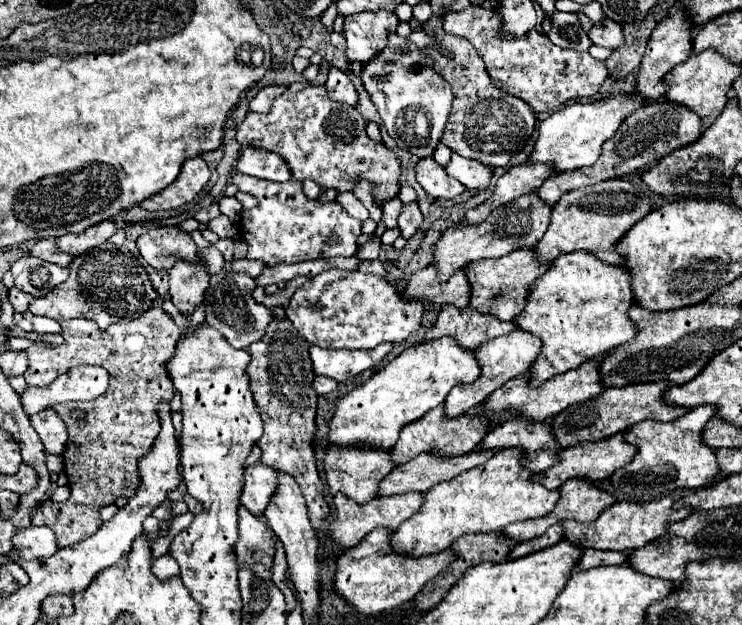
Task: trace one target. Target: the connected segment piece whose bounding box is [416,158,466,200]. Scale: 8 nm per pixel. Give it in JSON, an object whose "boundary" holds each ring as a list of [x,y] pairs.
{"boundary":[[[422,158],[416,164],[416,178],[420,182],[420,186],[438,200],[448,200],[448,198],[456,198],[458,194],[462,194],[466,188],[462,184],[458,184],[458,180],[450,178],[442,166],[438,166],[432,158]]]}

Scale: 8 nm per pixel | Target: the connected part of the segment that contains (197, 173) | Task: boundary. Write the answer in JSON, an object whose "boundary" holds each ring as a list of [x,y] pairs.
{"boundary":[[[196,156],[194,160],[186,160],[178,180],[174,180],[174,184],[170,184],[170,188],[156,192],[154,196],[150,196],[150,200],[140,202],[140,206],[144,210],[178,208],[178,206],[194,200],[194,196],[206,186],[208,180],[210,180],[208,164],[204,162],[202,156]]]}

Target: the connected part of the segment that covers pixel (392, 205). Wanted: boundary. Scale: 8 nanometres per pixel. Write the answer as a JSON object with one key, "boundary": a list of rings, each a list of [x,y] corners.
{"boundary":[[[396,196],[392,200],[388,200],[384,206],[382,206],[382,212],[384,212],[384,222],[386,222],[386,228],[394,228],[396,226],[396,220],[398,220],[398,214],[400,214],[400,208],[402,208],[402,200]]]}

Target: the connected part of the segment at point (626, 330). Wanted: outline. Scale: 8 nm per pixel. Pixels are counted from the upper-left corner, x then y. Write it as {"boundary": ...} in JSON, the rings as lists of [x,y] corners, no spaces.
{"boundary":[[[570,252],[552,260],[548,270],[530,284],[526,306],[514,318],[516,330],[530,332],[542,340],[542,350],[530,366],[528,386],[542,386],[548,378],[630,342],[634,324],[630,324],[626,310],[632,302],[630,282],[622,268],[602,264],[588,252]]]}

